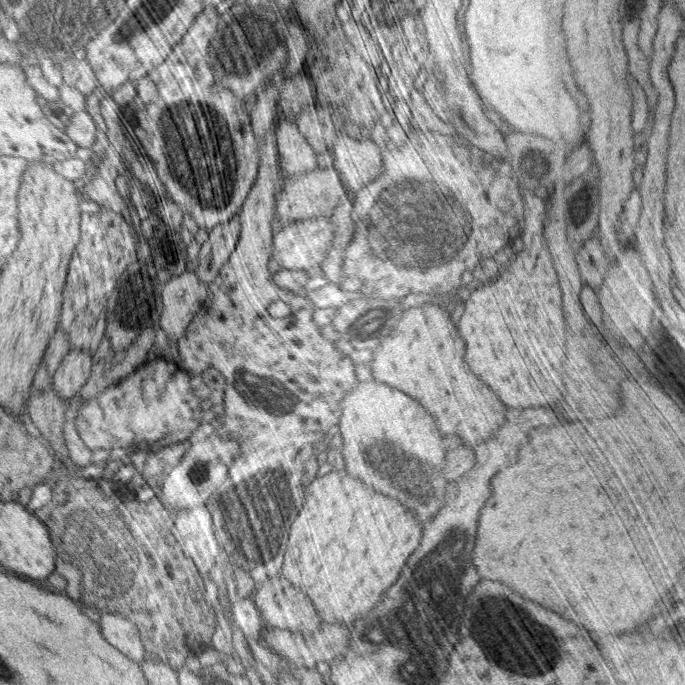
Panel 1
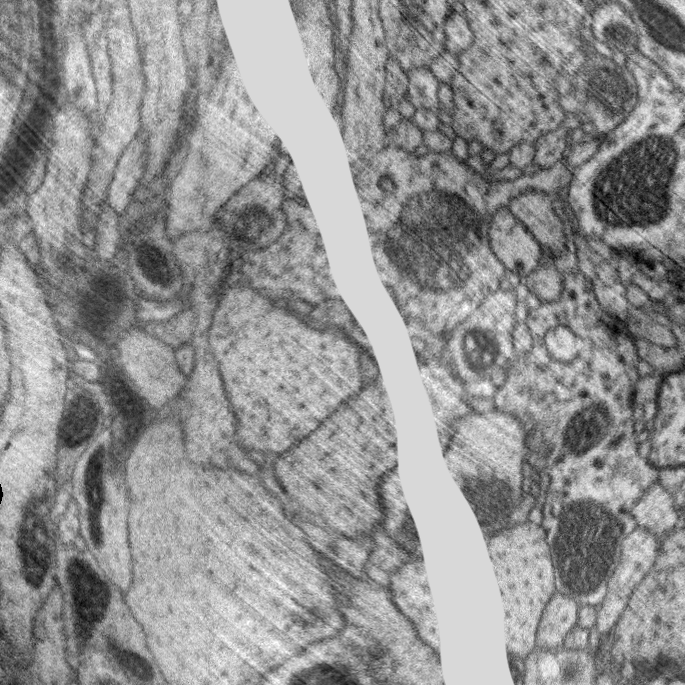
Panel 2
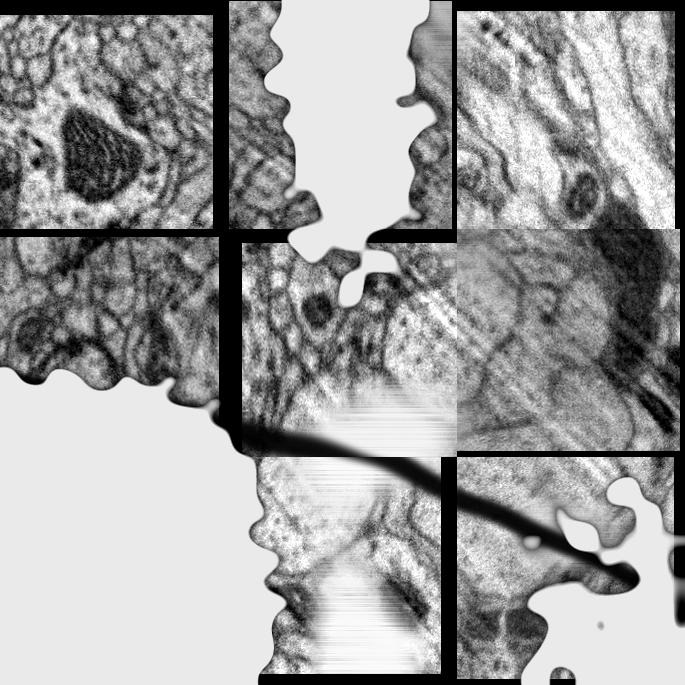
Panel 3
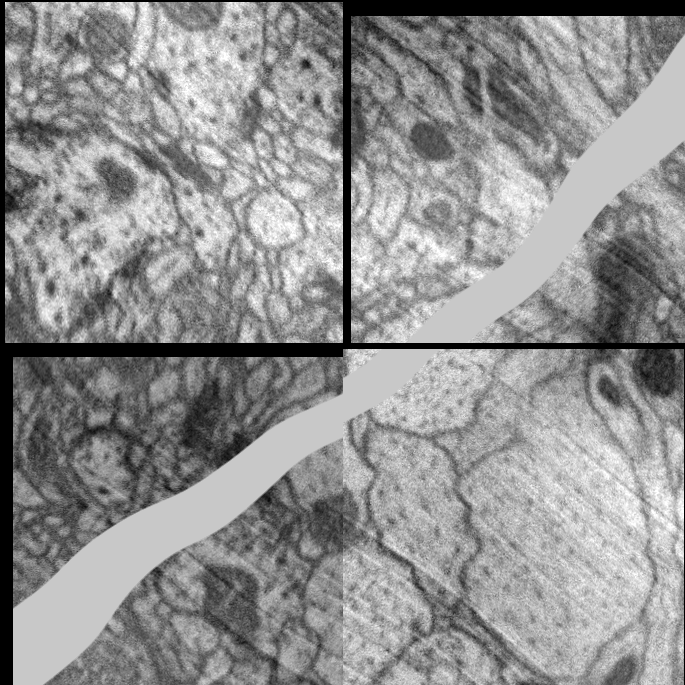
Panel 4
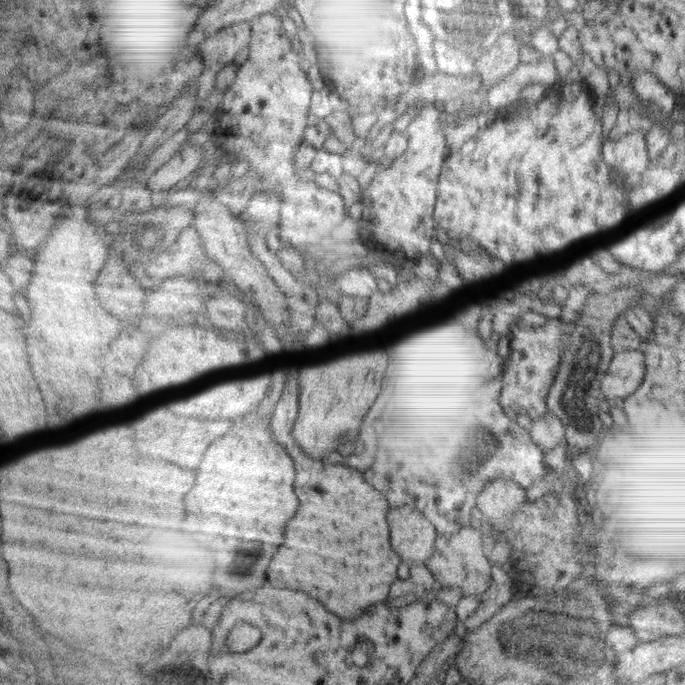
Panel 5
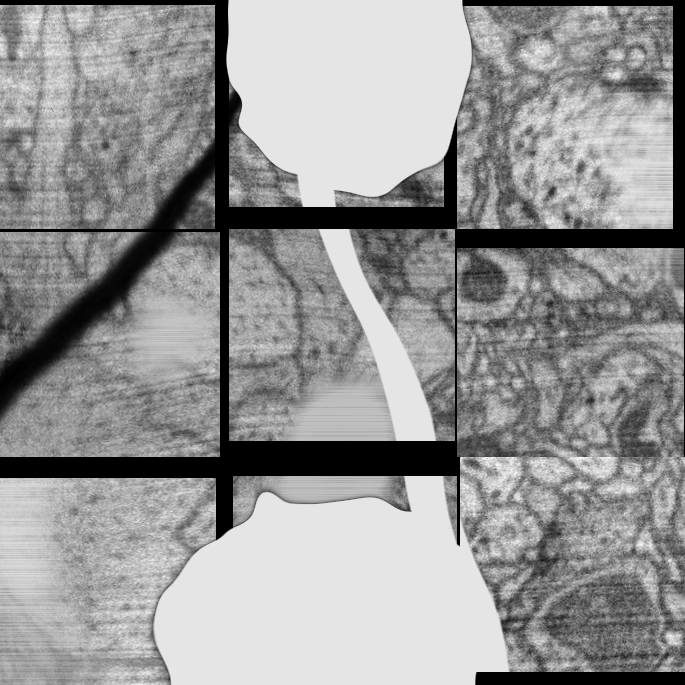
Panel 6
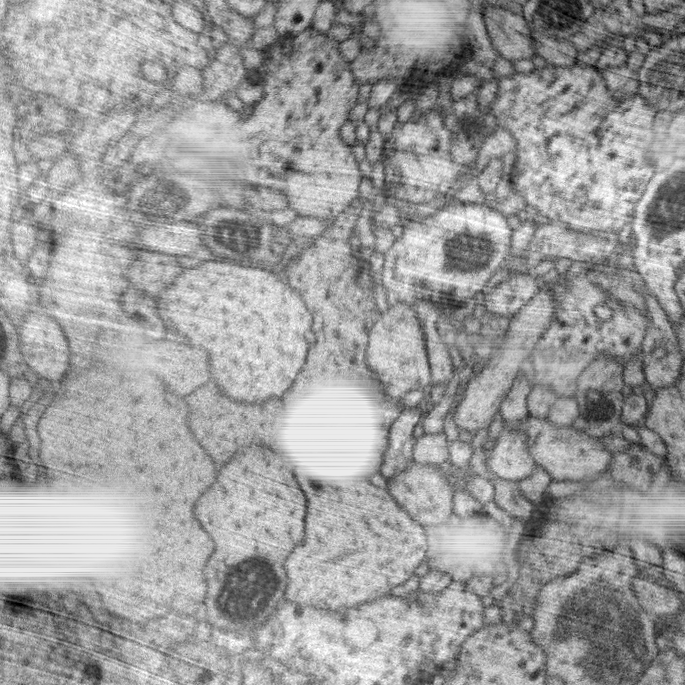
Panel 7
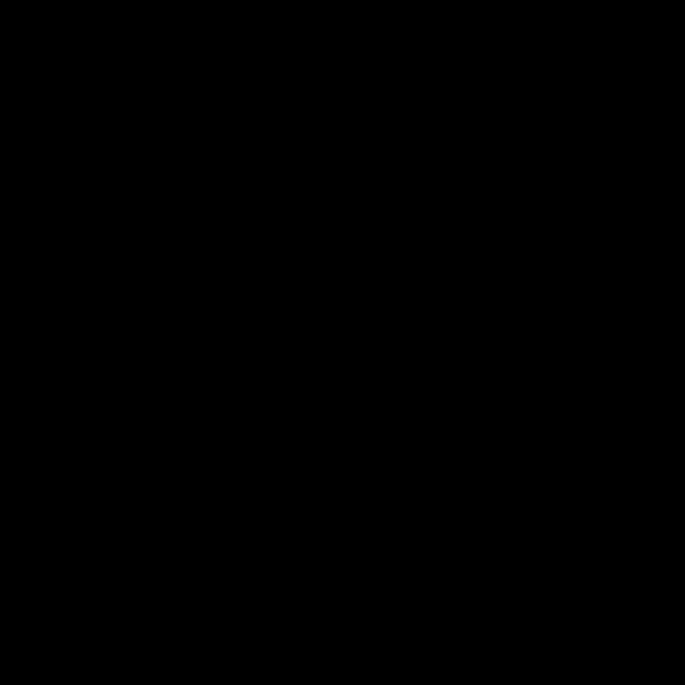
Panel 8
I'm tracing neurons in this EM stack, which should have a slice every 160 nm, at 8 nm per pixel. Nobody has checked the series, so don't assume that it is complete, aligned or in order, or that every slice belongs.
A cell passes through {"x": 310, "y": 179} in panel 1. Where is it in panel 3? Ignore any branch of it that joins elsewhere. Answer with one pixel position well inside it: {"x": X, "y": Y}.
{"x": 201, "y": 188}

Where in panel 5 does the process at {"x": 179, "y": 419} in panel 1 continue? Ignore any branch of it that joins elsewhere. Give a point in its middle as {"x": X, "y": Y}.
{"x": 534, "y": 354}

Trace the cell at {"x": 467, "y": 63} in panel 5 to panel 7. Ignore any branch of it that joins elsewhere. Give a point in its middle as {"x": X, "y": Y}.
{"x": 556, "y": 53}

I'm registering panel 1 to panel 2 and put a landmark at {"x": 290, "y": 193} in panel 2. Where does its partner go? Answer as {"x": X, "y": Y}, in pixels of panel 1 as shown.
{"x": 492, "y": 146}

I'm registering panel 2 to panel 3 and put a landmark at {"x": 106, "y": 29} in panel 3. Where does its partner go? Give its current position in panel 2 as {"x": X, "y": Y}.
{"x": 635, "y": 69}

